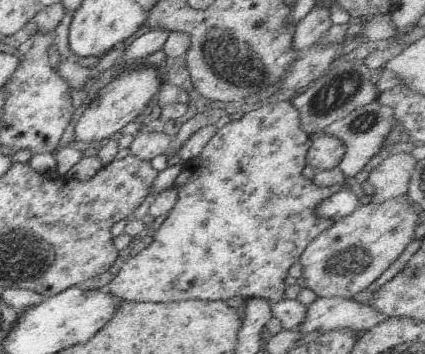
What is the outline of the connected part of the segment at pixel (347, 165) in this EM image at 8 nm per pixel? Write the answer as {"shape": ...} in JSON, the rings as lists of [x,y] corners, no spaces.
{"shape":[[[374,101],[374,103],[366,104],[364,107],[360,107],[360,109],[354,109],[350,115],[334,121],[332,125],[328,125],[324,129],[326,135],[338,137],[346,145],[344,159],[337,165],[342,169],[346,183],[350,177],[354,177],[356,173],[366,168],[366,165],[378,153],[378,149],[382,145],[382,139],[386,137],[386,133],[390,131],[392,125],[394,125],[394,121],[392,121],[392,109],[390,107],[380,107],[380,103]]]}

